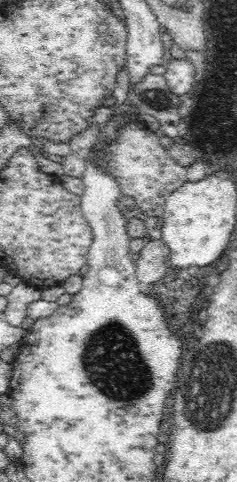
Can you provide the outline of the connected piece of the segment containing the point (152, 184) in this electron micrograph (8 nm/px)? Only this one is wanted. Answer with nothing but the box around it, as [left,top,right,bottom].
[108,123,187,217]

